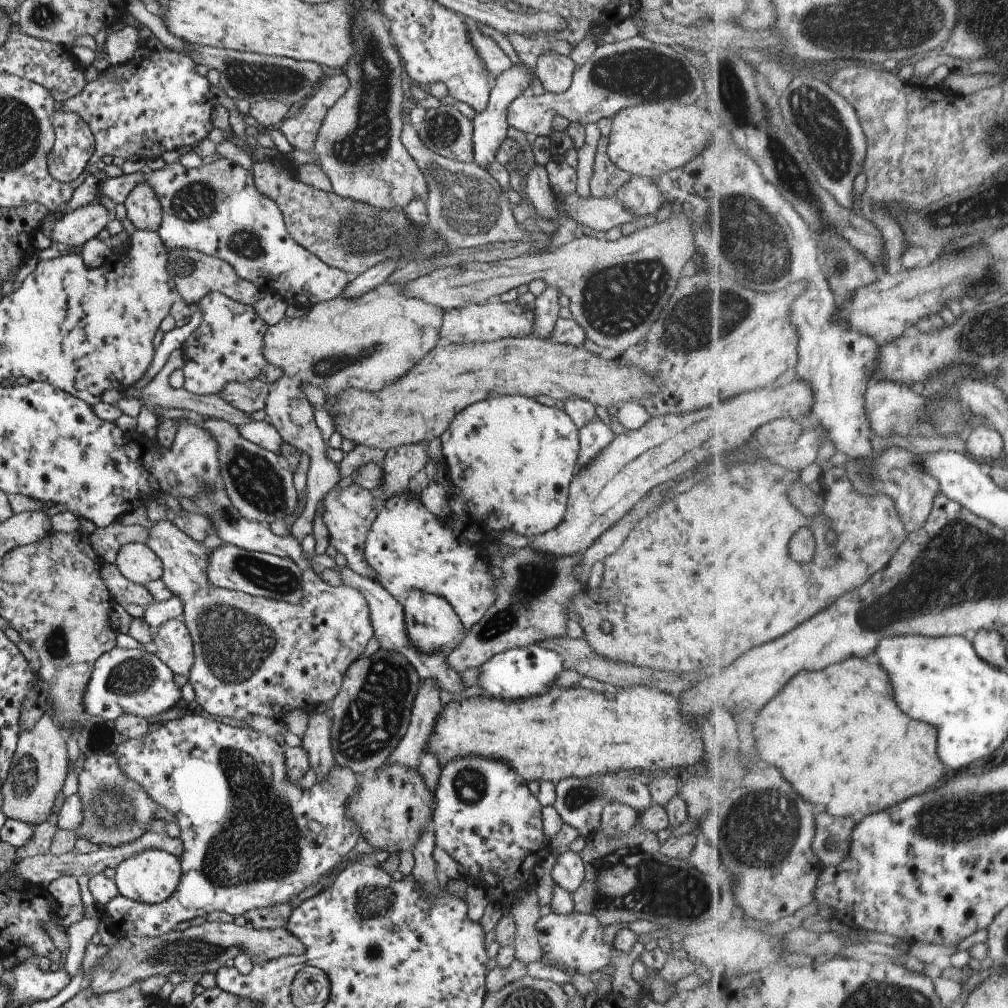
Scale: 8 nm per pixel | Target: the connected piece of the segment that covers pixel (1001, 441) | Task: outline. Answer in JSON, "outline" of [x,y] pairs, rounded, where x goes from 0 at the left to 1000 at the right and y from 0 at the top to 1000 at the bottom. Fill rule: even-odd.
{"outline":[[[972,421],[964,431],[958,434],[959,448],[966,456],[973,454],[990,455],[997,448],[997,435],[994,430],[983,421]]]}

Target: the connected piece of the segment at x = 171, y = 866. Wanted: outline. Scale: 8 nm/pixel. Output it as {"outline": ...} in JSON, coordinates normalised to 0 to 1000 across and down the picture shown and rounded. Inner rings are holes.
{"outline":[[[149,842],[129,850],[119,856],[112,874],[118,887],[132,894],[145,897],[157,897],[168,892],[174,886],[180,870],[179,851],[159,842]]]}

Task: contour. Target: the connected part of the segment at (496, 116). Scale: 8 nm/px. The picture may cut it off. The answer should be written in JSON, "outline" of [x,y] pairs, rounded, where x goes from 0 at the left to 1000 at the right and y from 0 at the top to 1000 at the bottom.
{"outline":[[[509,64],[502,71],[492,75],[485,93],[485,102],[479,112],[472,113],[469,121],[469,156],[474,165],[482,168],[493,159],[492,152],[504,135],[503,109],[506,102],[514,95],[526,91],[526,80],[530,73],[524,71],[524,65]]]}

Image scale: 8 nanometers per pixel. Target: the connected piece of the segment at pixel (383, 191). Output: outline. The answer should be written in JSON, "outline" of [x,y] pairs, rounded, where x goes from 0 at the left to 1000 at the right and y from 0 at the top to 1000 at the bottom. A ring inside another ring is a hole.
{"outline":[[[354,4],[349,36],[353,54],[341,66],[347,85],[325,110],[308,151],[292,148],[284,157],[292,163],[312,162],[323,172],[327,188],[335,194],[379,207],[399,209],[409,197],[425,196],[423,175],[404,151],[397,134],[407,99],[399,88],[399,61],[375,7]]]}

